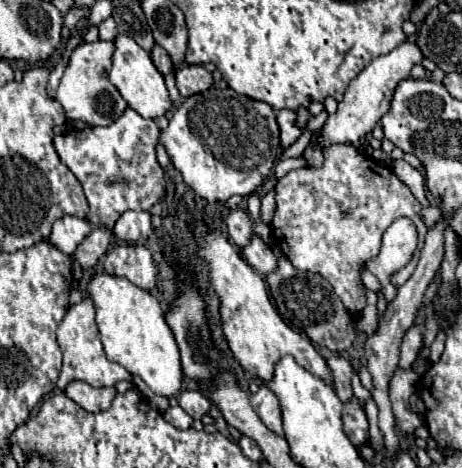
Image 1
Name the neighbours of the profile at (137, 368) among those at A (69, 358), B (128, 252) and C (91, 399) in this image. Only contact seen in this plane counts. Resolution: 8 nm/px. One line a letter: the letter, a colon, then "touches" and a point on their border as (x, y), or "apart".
A: touches (100, 338)
B: touches (128, 280)
C: apart

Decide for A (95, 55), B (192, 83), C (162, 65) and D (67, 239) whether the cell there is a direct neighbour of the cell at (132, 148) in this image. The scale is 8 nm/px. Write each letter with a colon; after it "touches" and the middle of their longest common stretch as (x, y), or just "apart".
A: touches (111, 122)
B: apart
C: apart
D: touches (88, 222)

